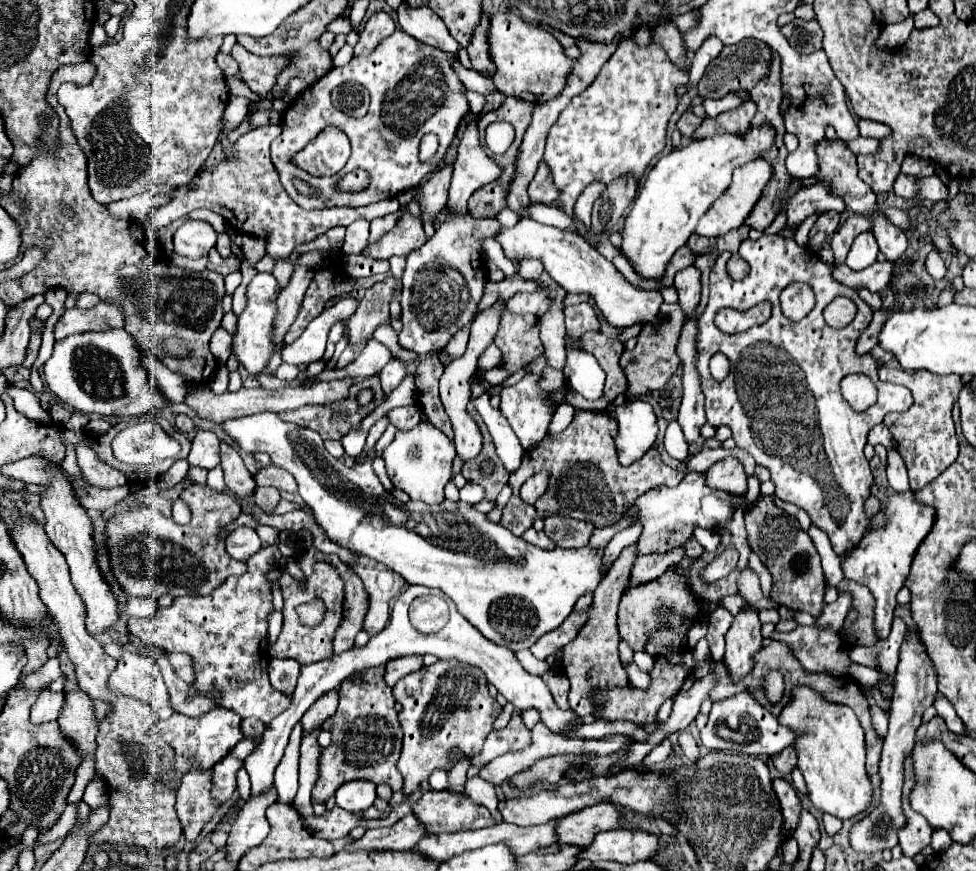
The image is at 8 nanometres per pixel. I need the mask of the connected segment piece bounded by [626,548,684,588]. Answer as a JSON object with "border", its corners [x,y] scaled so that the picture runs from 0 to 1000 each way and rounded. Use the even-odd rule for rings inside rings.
{"border":[[[695,629],[695,631],[682,634],[682,636],[666,636],[666,638],[652,641],[641,675],[648,675],[648,673],[654,673],[658,668],[666,668],[666,666],[678,661],[686,650],[695,648],[699,643],[699,638],[701,638],[701,634]]]}

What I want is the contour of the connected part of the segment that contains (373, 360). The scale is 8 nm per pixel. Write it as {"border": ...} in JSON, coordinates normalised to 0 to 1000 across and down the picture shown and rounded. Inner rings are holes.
{"border":[[[380,389],[377,392],[375,397],[373,398],[372,403],[369,405],[369,408],[366,410],[364,416],[361,416],[355,420],[355,423],[351,424],[342,424],[342,425],[331,425],[328,429],[325,432],[315,434],[308,439],[310,441],[313,437],[324,437],[324,439],[330,439],[330,437],[338,437],[341,435],[350,435],[355,432],[359,433],[365,433],[365,432],[371,432],[371,433],[377,433],[384,429],[388,429],[389,426],[392,424],[392,421],[398,417],[398,414],[401,411],[401,405],[397,404],[397,400],[388,393],[386,393],[384,389]]]}

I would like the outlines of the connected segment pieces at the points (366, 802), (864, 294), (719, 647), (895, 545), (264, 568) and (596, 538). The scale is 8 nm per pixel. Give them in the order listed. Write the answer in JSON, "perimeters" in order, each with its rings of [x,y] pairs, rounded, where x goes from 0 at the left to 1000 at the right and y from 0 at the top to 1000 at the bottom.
{"perimeters":[[[[359,896],[346,905],[344,923],[361,935],[371,935],[385,918],[385,900],[379,896]]],[[[883,331],[879,333],[879,338],[891,352],[893,352],[894,357],[902,355],[904,344],[900,336],[888,335],[887,332]]],[[[736,696],[727,705],[727,716],[723,734],[726,738],[731,759],[740,758],[743,750],[743,729],[748,721],[752,708],[741,697]]],[[[934,563],[910,569],[906,590],[908,590],[908,599],[902,606],[887,613],[881,627],[863,643],[865,661],[869,666],[875,666],[891,675],[898,689],[900,707],[895,707],[895,721],[898,721],[900,735],[908,735],[912,728],[916,698],[918,698],[918,682],[926,673],[939,629],[953,613],[953,606],[957,604],[957,583],[943,579]]],[[[268,629],[254,643],[254,657],[250,661],[236,661],[225,670],[215,684],[186,684],[178,687],[176,696],[162,698],[158,707],[154,710],[133,710],[129,714],[129,723],[133,730],[141,732],[150,742],[160,742],[168,749],[189,749],[197,755],[197,767],[201,774],[201,781],[195,785],[195,799],[201,797],[217,797],[225,794],[223,808],[227,813],[244,817],[248,824],[260,822],[275,831],[279,824],[289,820],[297,811],[297,801],[289,794],[281,792],[275,781],[275,707],[281,700],[279,698],[279,680],[277,670],[273,666],[273,657],[285,652],[287,636],[283,629]]],[[[639,592],[633,602],[629,602],[629,604],[625,604],[625,606],[611,606],[611,608],[607,611],[607,615],[605,615],[602,627],[607,627],[607,629],[619,629],[631,611],[635,611],[637,606],[643,604],[643,599],[645,599],[645,597]]]]}

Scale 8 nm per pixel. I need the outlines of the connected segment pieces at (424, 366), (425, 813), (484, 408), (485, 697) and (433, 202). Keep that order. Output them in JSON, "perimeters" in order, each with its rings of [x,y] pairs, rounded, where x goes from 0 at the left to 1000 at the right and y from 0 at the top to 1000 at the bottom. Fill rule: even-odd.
{"perimeters":[[[[439,406],[426,425],[426,464],[432,468],[439,485],[451,491],[459,503],[463,498],[461,482],[453,471],[451,455],[449,455],[449,436],[455,427],[455,418],[447,406]],[[447,423],[447,425],[445,425]],[[453,423],[453,425],[451,425]]],[[[439,907],[426,923],[424,937],[436,948],[439,958],[469,955],[469,953],[490,953],[496,948],[506,948],[502,930],[494,923],[484,921],[475,909],[445,909]]],[[[494,452],[486,464],[488,464],[488,471],[490,475],[494,478],[494,482],[498,485],[500,489],[500,496],[506,505],[506,512],[508,512],[508,519],[510,519],[510,526],[514,528],[516,537],[520,542],[527,542],[531,535],[533,535],[533,528],[535,528],[535,521],[537,521],[537,514],[535,510],[531,507],[529,498],[525,496],[525,491],[520,489],[520,482],[514,478],[512,471],[504,468],[502,466],[502,455],[500,452]]],[[[449,758],[443,765],[434,765],[404,785],[404,801],[412,808],[408,824],[414,838],[414,856],[408,873],[408,884],[414,891],[416,914],[420,914],[420,909],[424,909],[445,884],[461,884],[465,879],[465,875],[461,873],[463,861],[471,861],[477,868],[490,868],[500,840],[504,840],[506,804],[500,794],[500,781],[498,776],[494,776],[492,767],[486,767],[482,762],[473,762],[469,758]]],[[[463,188],[451,191],[443,204],[430,214],[430,223],[426,225],[426,232],[432,239],[434,246],[434,266],[436,271],[443,271],[447,264],[447,246],[455,239],[459,230],[459,214],[463,204]]]]}

